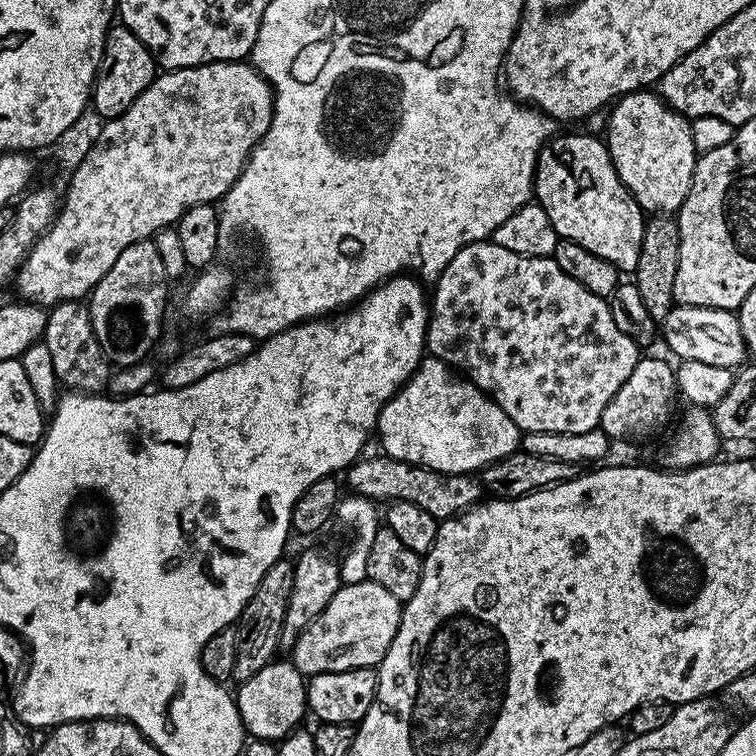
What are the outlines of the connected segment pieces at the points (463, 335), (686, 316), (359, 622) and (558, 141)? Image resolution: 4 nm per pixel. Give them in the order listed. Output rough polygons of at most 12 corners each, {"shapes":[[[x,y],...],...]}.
{"shapes":[[[488,240],[427,351],[521,433],[586,434],[642,357],[607,299]],[[674,306],[662,322],[677,361],[736,370],[749,355],[740,317]],[[365,579],[341,583],[300,632],[305,678],[376,668],[402,602]],[[553,135],[534,200],[565,240],[635,273],[646,213],[599,135]]]}

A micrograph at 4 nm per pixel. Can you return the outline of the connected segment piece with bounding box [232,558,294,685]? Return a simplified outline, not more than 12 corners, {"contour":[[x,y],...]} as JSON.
{"contour":[[293,561],[266,570],[242,610],[232,680],[271,664],[290,602]]}

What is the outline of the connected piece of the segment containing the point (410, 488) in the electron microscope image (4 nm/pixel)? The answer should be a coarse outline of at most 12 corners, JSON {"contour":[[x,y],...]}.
{"contour":[[393,456],[348,465],[353,493],[405,500],[437,520],[481,503],[475,475],[435,472]]}

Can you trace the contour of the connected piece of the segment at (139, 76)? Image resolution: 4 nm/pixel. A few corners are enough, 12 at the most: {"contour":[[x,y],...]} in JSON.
{"contour":[[122,22],[106,34],[91,107],[122,115],[152,84],[152,51]]}

